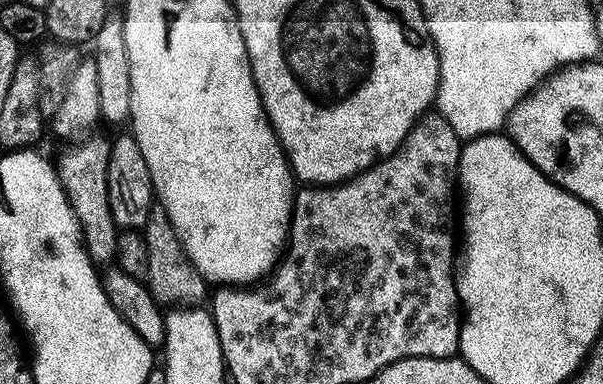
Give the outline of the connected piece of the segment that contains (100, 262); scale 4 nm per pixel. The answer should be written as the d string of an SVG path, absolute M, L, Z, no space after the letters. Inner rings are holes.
M93 136L84 139L83 142L65 145L63 147L65 150L61 152L60 159L55 159L54 165L68 203L80 222L88 257L97 267L104 268L116 257L121 231L112 215L108 191L108 165L112 156L113 143L100 137Z

